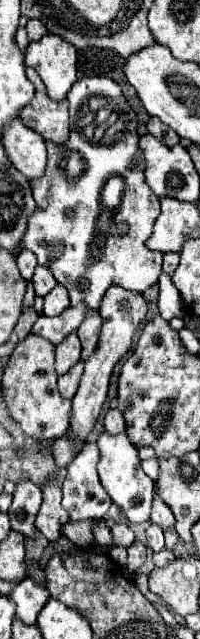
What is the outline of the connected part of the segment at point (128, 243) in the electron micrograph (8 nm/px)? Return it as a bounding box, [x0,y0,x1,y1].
[21,77,163,309]

